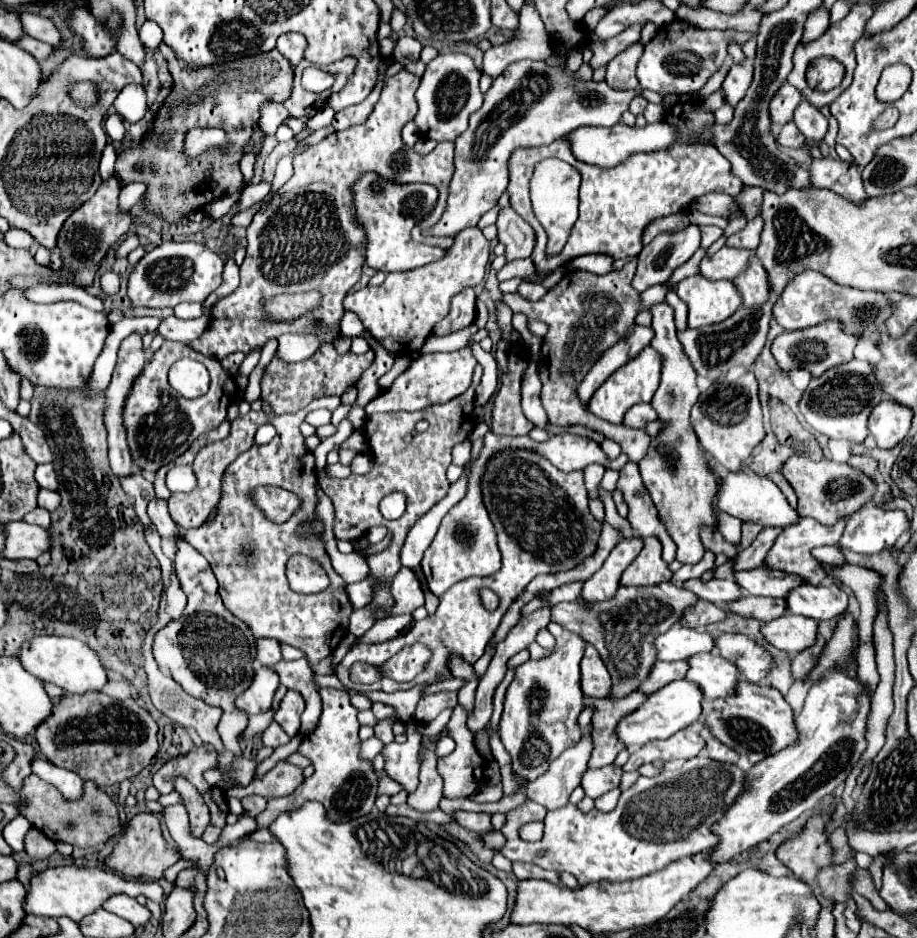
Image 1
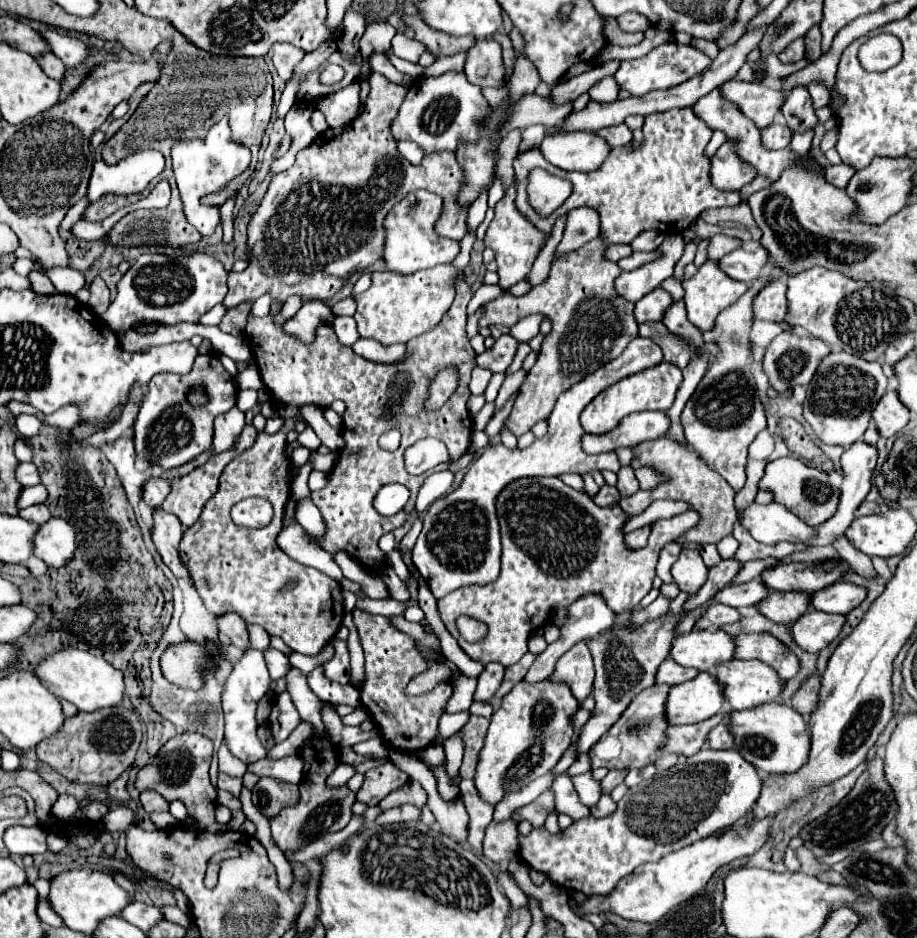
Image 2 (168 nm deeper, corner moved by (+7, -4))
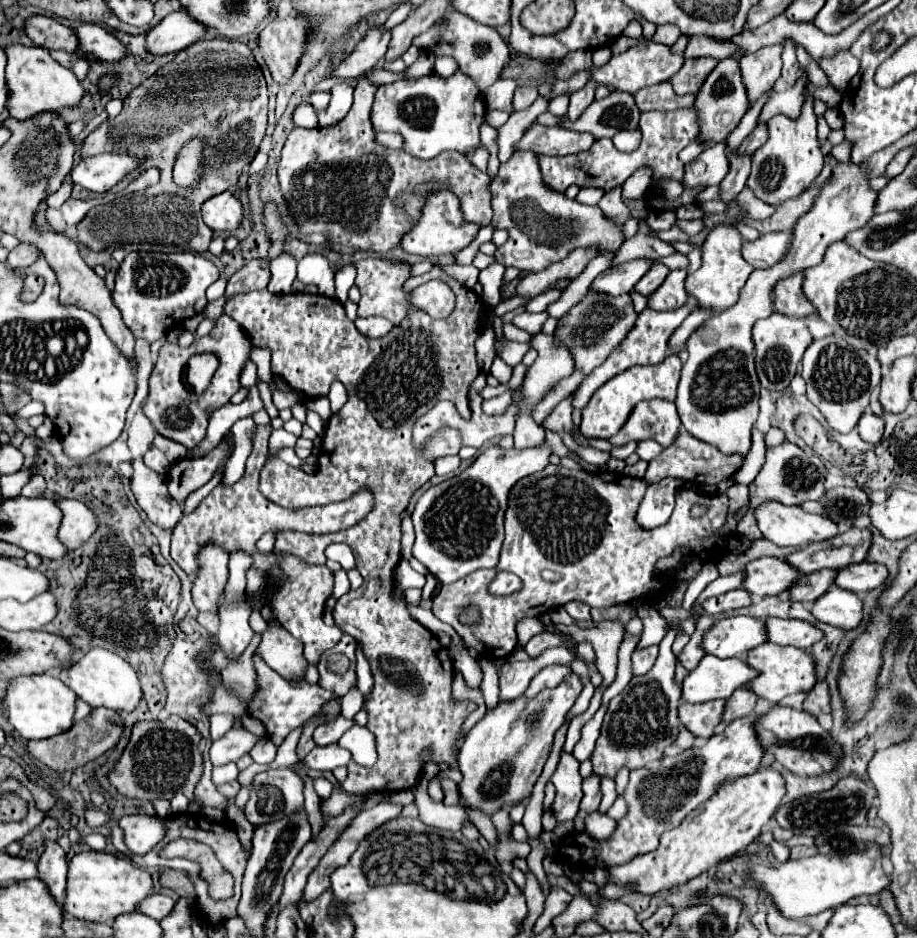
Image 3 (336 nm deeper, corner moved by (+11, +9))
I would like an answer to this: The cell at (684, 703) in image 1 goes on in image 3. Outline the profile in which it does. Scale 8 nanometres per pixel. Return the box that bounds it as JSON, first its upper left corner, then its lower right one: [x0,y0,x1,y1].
[683,654,759,702]

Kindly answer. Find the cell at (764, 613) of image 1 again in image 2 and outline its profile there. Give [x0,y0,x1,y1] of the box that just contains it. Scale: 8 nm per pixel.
[755,593,809,625]

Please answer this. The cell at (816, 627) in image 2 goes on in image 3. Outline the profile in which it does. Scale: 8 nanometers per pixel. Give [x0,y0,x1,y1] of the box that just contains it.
[811,586,863,630]

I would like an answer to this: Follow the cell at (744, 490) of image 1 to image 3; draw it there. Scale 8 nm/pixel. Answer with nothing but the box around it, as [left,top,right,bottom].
[755,502,839,546]

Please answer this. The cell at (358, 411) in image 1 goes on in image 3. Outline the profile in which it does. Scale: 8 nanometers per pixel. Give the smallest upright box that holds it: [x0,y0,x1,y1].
[303,398,331,420]

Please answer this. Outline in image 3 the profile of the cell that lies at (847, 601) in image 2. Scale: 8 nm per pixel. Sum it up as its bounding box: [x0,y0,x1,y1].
[837,562,889,594]

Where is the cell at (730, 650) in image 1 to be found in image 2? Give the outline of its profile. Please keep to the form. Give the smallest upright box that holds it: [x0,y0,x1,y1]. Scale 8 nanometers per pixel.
[735,633,797,679]

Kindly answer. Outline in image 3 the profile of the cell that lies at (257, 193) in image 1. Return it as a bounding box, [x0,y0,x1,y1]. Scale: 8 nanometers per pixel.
[293,104,317,128]

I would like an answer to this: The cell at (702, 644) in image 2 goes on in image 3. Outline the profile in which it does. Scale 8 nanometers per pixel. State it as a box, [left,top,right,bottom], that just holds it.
[705,616,767,658]

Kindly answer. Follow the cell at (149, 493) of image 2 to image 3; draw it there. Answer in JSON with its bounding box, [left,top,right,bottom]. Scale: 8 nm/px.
[143,448,169,474]

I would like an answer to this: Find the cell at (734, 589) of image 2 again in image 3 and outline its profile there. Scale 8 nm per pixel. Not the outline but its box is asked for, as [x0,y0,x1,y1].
[745,556,803,596]

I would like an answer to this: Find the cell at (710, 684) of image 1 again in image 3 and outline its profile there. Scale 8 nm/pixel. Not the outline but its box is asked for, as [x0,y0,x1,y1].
[747,642,817,710]

